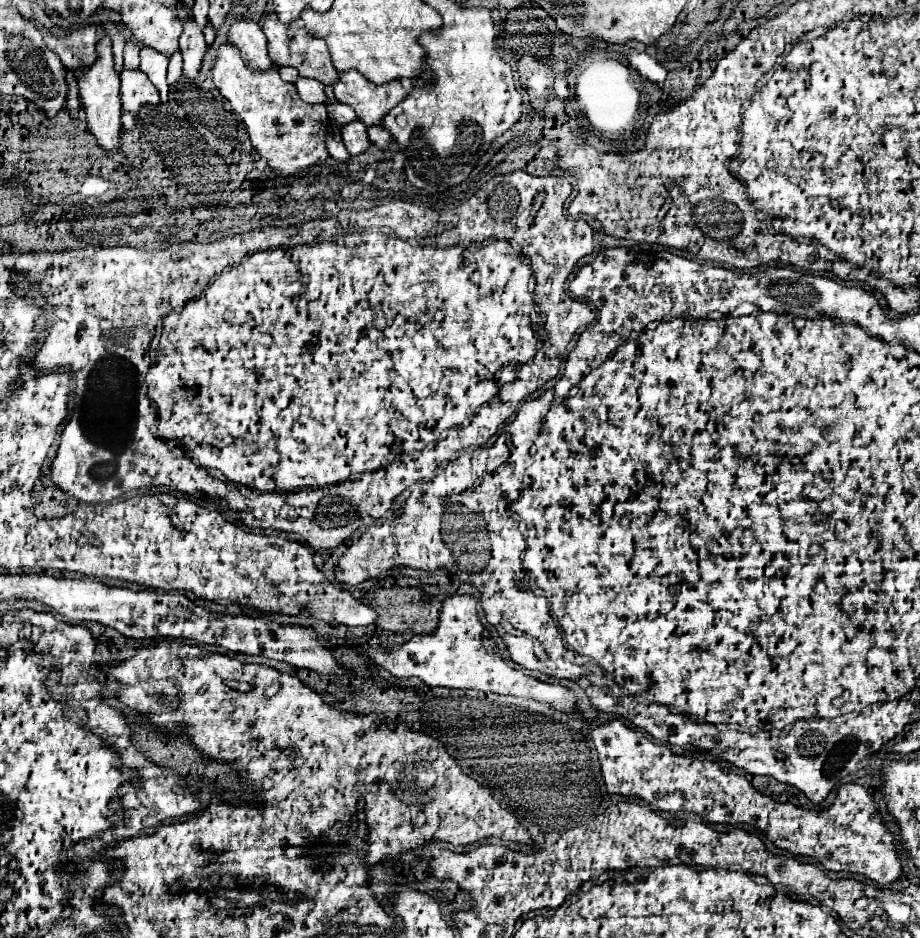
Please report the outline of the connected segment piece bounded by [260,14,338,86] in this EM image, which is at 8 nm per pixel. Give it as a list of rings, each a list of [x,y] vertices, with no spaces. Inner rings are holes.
[[[264,14],[260,24],[262,24],[264,34],[268,38],[268,54],[272,56],[272,60],[278,66],[294,66],[300,76],[314,78],[314,80],[322,82],[324,86],[332,86],[338,80],[338,72],[332,66],[328,46],[324,44],[324,40],[312,38],[302,24],[300,24],[300,28],[296,24],[290,24],[290,26],[280,24],[280,20],[276,20],[276,14]]]

